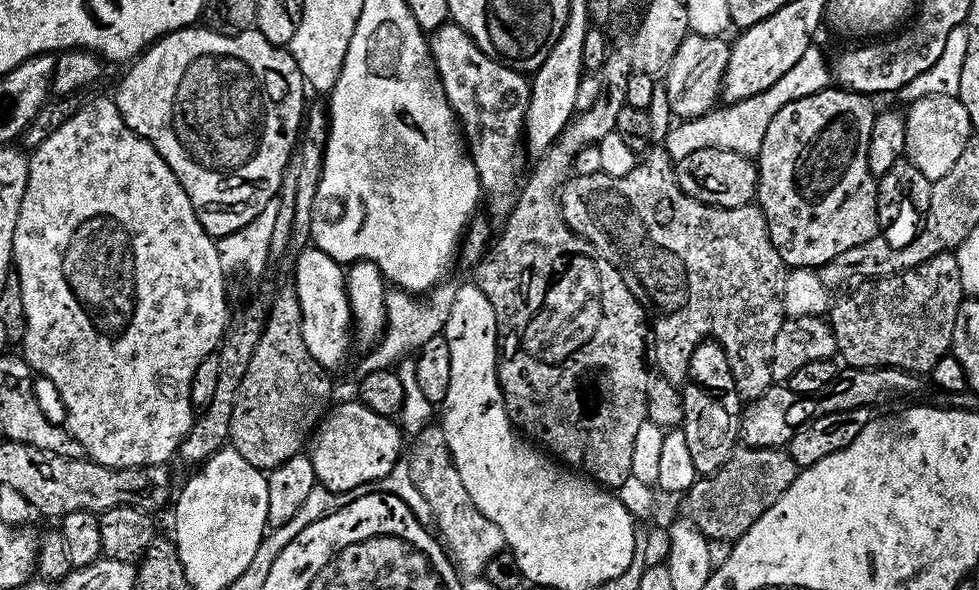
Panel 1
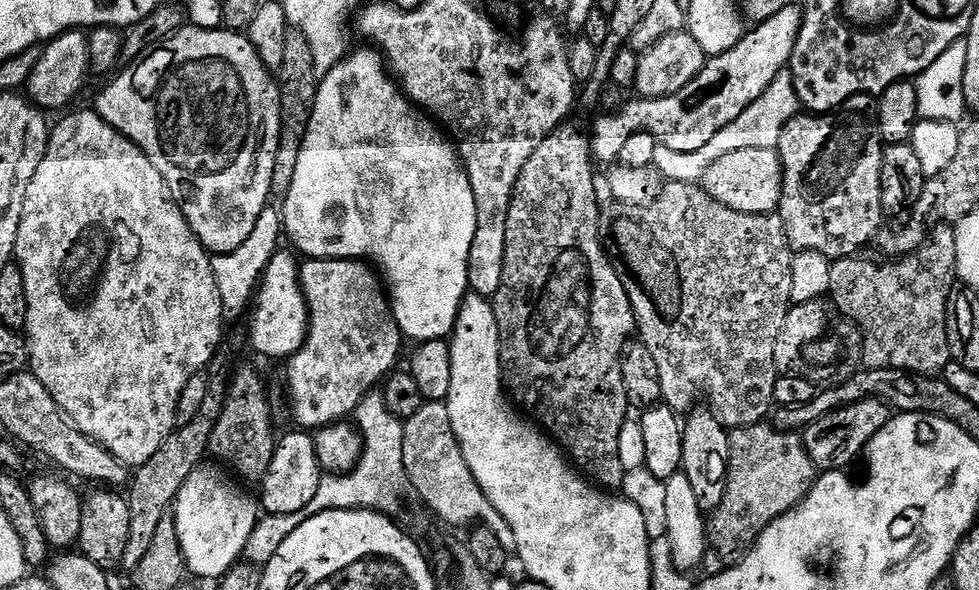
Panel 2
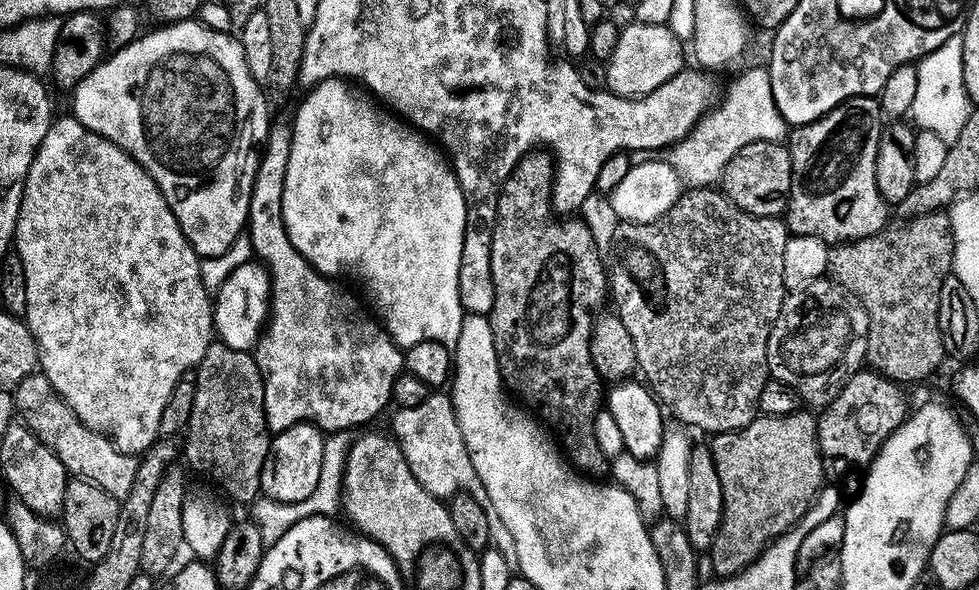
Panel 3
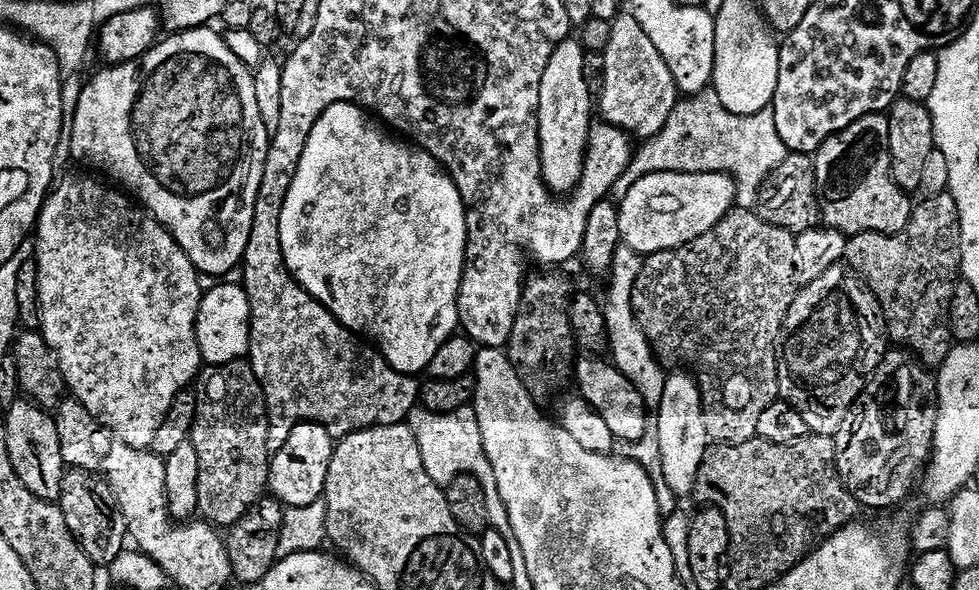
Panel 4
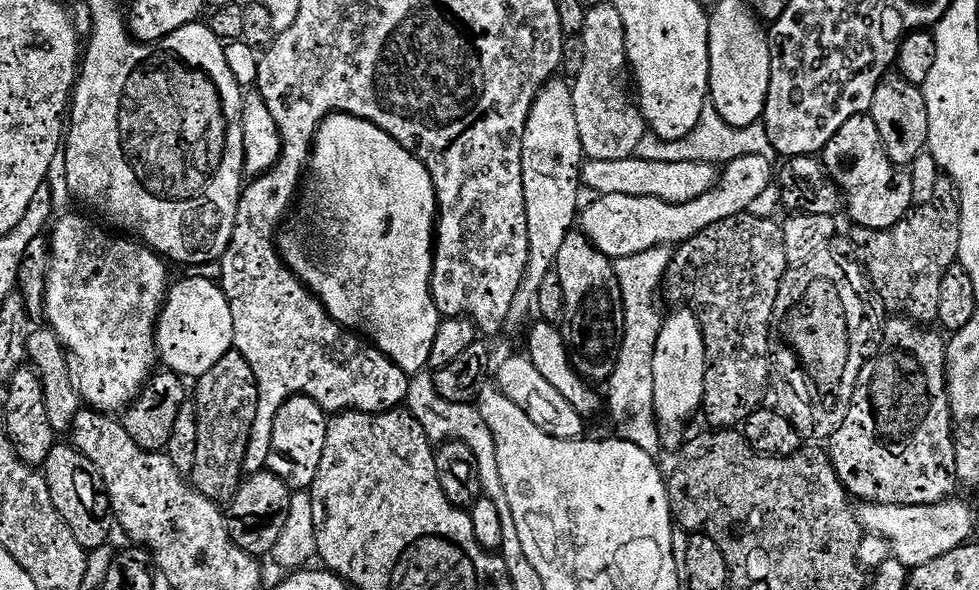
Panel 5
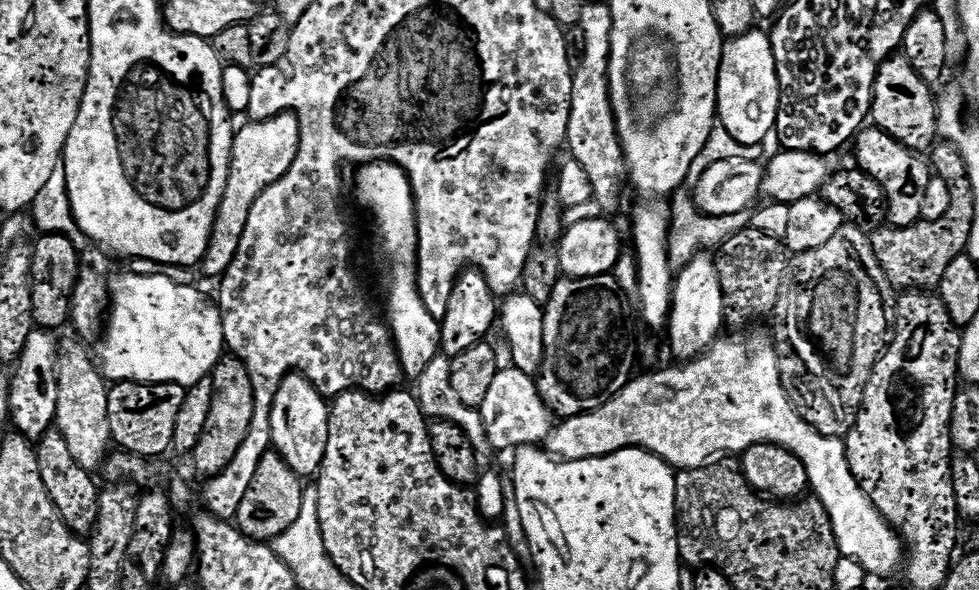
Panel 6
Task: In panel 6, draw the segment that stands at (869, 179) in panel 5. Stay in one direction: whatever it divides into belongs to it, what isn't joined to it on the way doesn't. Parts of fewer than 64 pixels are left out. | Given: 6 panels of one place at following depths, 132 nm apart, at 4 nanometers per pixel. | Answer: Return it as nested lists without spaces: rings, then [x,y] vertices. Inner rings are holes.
[[[875,126],[860,128],[854,137],[855,144],[855,167],[869,175],[881,187],[887,223],[898,228],[915,224],[921,219],[921,199],[926,191],[926,185],[934,175],[929,161],[919,151],[912,151]]]

